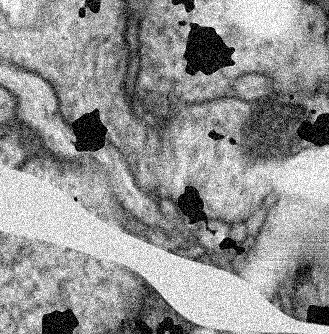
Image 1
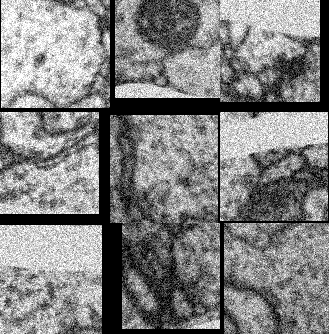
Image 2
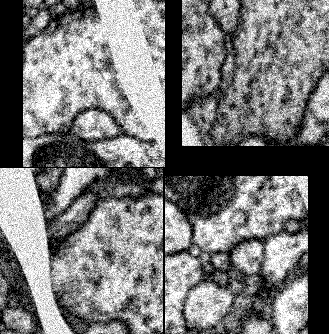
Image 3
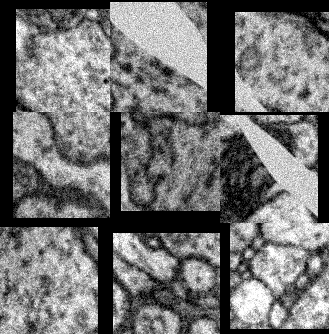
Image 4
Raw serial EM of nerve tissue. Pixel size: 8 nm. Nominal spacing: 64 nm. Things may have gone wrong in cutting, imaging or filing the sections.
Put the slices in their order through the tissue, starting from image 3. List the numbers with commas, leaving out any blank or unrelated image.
3, 4, 1, 2

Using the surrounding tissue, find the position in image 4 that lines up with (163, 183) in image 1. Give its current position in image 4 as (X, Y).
(158, 197)

